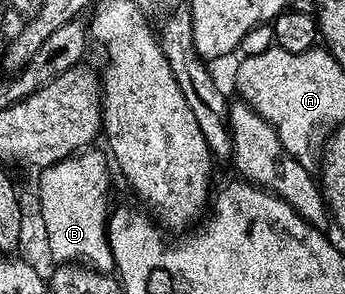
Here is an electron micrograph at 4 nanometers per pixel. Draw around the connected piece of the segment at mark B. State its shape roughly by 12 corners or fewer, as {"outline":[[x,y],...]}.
{"outline":[[110,159],[43,168],[40,219],[57,264],[115,272]]}

